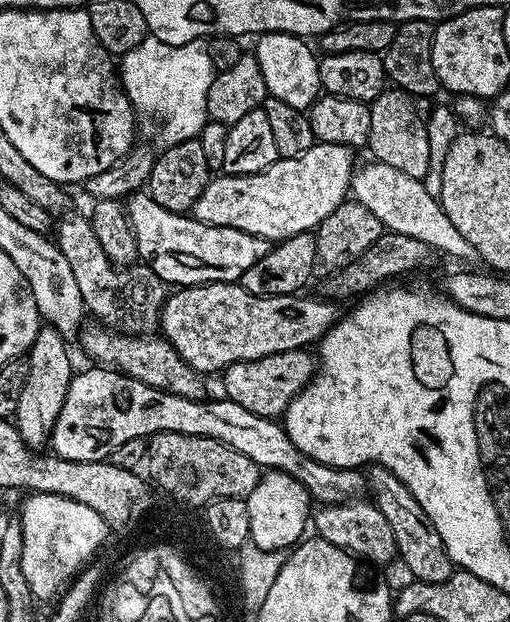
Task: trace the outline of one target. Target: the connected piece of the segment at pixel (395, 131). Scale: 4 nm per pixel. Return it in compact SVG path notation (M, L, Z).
M387 88L374 101L369 103L370 115L372 116L372 132L368 132L366 146L371 150L373 161L388 164L388 168L397 168L407 176L423 179L429 168L429 140L426 131L424 114L418 111L419 103L411 95L397 88Z

